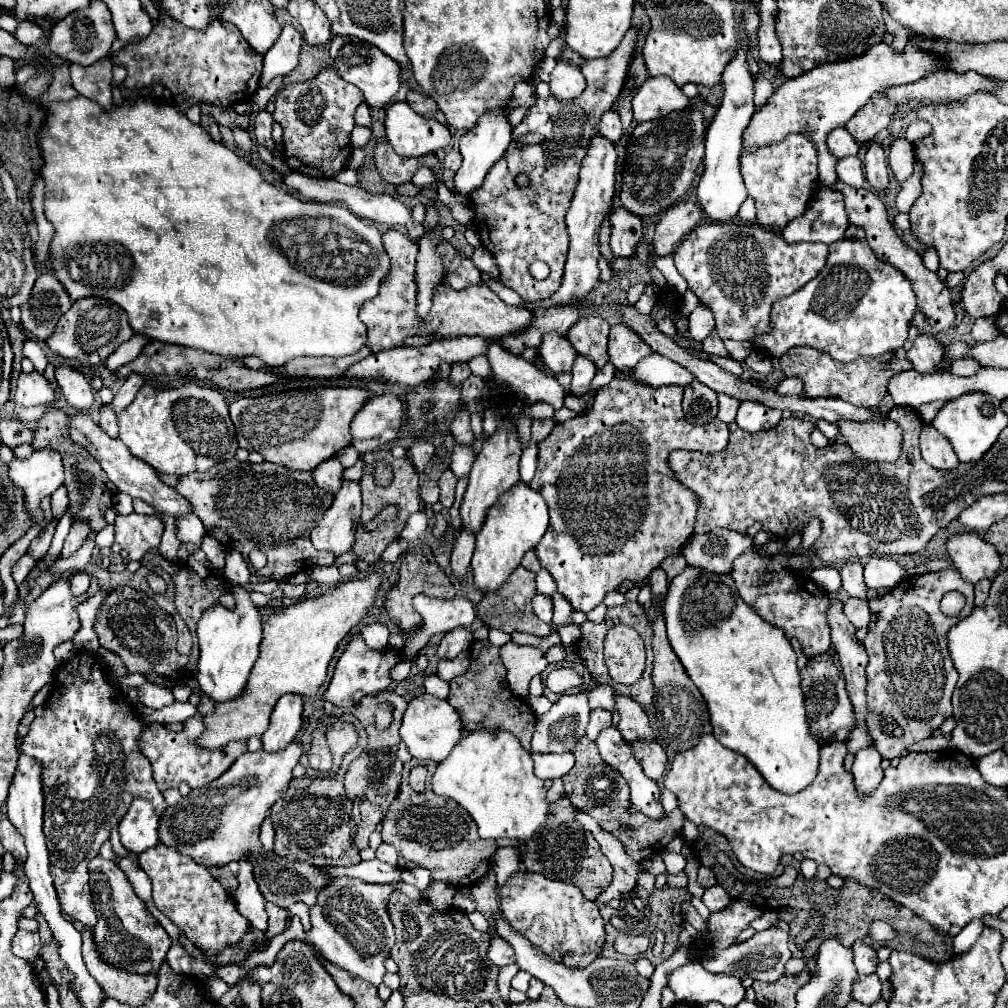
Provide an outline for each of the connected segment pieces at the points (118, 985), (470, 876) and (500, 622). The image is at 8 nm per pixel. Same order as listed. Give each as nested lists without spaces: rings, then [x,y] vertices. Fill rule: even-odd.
[[[89,928],[81,932],[83,936],[83,960],[91,976],[99,982],[107,998],[115,998],[129,1006],[141,1006],[157,988],[157,976],[135,976],[123,968],[111,968],[97,952],[95,938]]]
[[[411,760],[405,764],[403,770],[403,784],[399,788],[397,798],[389,806],[385,818],[383,818],[383,842],[391,844],[397,854],[403,858],[399,860],[399,866],[403,870],[423,866],[431,870],[433,880],[443,880],[455,888],[459,886],[473,886],[487,870],[489,870],[489,858],[499,848],[495,840],[483,840],[477,834],[477,824],[473,818],[451,798],[437,796],[431,786],[427,784],[425,790],[419,794],[415,792],[409,782],[409,770],[415,766],[425,766],[429,770],[429,776],[435,772],[437,764],[427,760]]]
[[[519,566],[503,584],[503,588],[499,588],[499,592],[489,592],[483,596],[483,600],[477,604],[477,614],[483,620],[483,624],[489,624],[491,628],[499,628],[503,632],[529,632],[541,638],[547,638],[551,634],[549,624],[541,622],[537,616],[533,616],[531,612],[531,598],[535,596],[535,572],[525,570],[523,566]]]

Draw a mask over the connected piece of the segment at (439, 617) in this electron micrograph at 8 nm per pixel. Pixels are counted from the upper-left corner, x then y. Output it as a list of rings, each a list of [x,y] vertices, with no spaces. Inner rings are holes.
[[[415,596],[413,598],[415,610],[423,616],[423,626],[411,634],[407,634],[405,652],[417,654],[433,634],[445,634],[453,628],[469,628],[475,620],[475,608],[469,598],[455,596],[451,600],[437,600],[429,596]]]

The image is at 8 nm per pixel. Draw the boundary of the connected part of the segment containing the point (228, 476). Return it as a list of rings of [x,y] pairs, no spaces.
[[[231,458],[207,472],[181,476],[175,490],[189,500],[207,534],[225,548],[241,552],[243,558],[253,548],[263,550],[267,554],[267,566],[259,572],[261,576],[289,578],[315,566],[321,558],[309,534],[331,506],[333,496],[313,482],[311,472],[299,472],[271,462],[251,464]]]

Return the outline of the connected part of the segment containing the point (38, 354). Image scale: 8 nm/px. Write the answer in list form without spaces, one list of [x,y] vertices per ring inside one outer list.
[[[25,340],[23,352],[25,352],[25,356],[35,364],[35,370],[37,370],[39,374],[43,374],[43,372],[45,372],[45,366],[47,366],[47,354],[45,354],[45,350],[43,350],[35,340]]]

